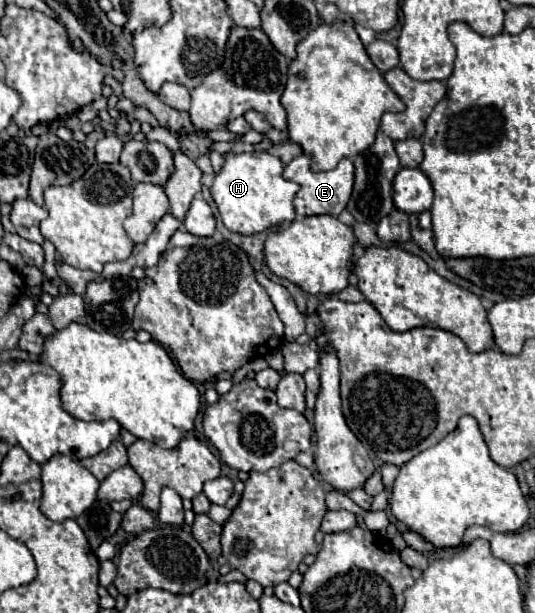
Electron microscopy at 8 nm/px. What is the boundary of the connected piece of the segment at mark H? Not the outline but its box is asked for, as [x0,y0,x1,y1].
[211,151,297,235]

